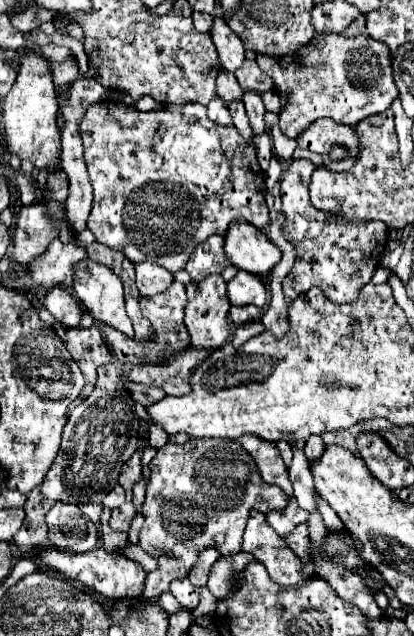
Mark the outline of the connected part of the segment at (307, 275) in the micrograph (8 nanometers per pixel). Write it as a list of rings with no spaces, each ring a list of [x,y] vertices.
[[[294,160],[290,162],[280,182],[282,186],[280,214],[284,214],[286,218],[284,236],[288,238],[288,242],[294,244],[298,256],[290,274],[282,282],[284,294],[286,298],[294,300],[312,286],[318,286],[336,304],[352,302],[356,300],[360,288],[372,280],[376,268],[380,266],[380,260],[388,244],[388,226],[380,222],[344,220],[312,207],[308,196],[308,184],[314,170],[316,166],[310,160]]]

